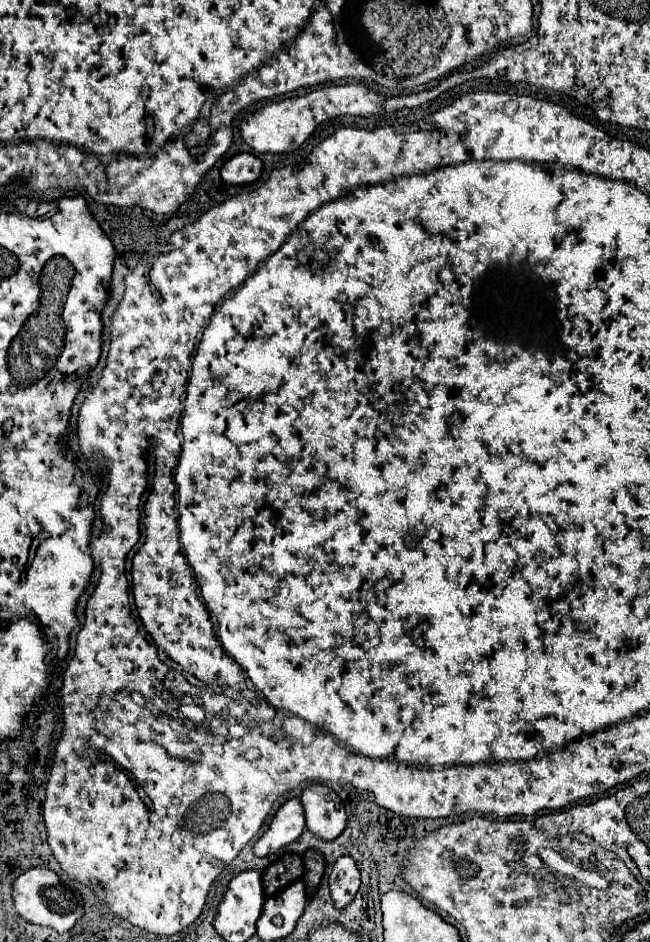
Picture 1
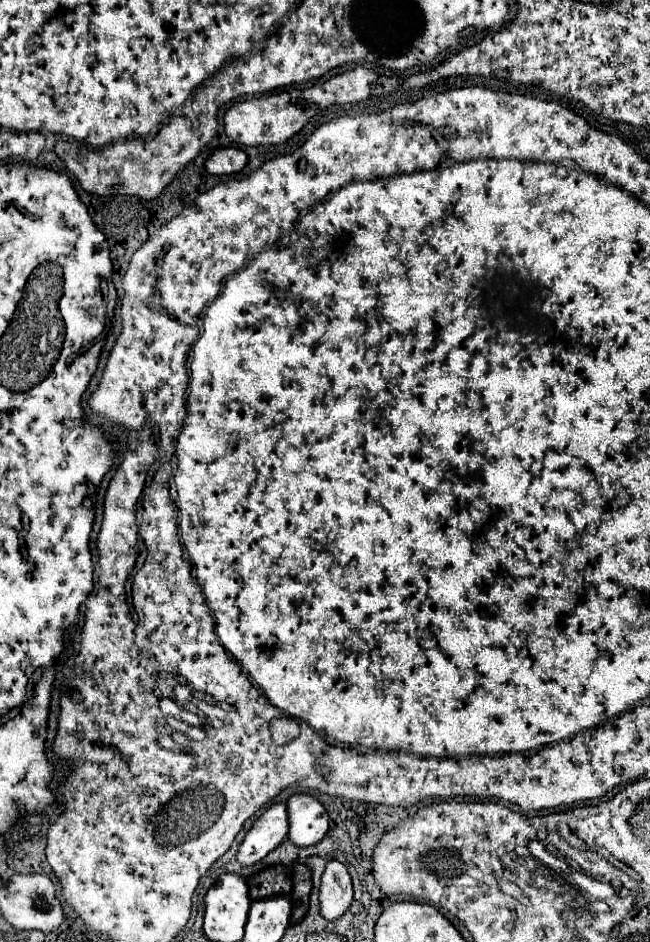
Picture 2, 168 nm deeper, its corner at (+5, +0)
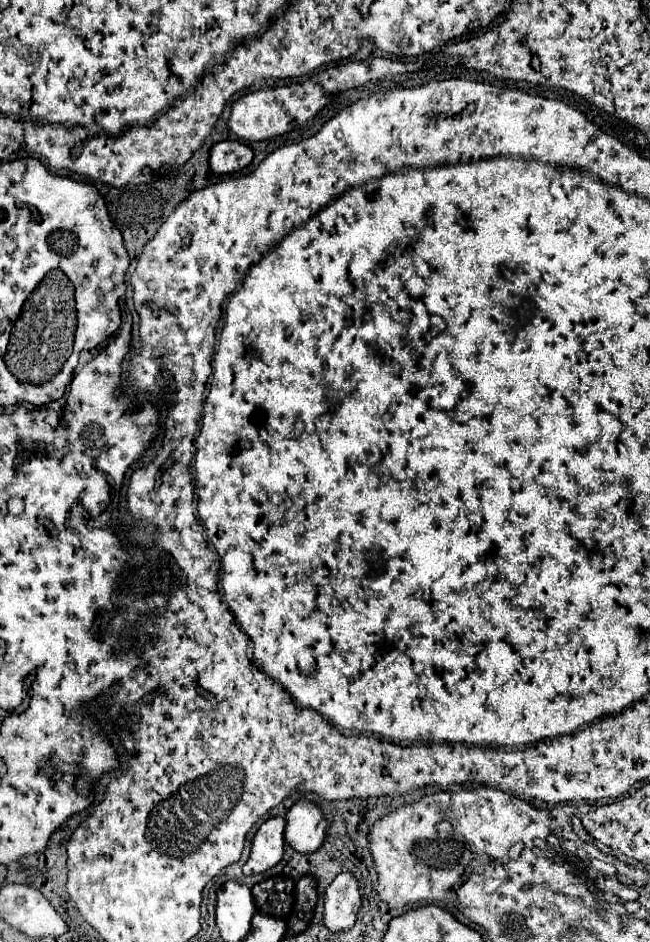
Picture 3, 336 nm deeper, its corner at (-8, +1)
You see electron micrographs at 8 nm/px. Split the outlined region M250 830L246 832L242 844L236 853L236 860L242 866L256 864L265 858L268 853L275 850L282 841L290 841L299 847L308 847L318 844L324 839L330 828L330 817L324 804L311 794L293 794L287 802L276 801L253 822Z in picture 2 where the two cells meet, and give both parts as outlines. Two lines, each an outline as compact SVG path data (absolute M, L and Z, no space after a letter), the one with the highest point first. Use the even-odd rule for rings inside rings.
M296 793L285 804L289 814L287 841L299 847L308 847L324 839L330 828L330 817L318 798Z
M276 801L269 806L246 832L236 853L237 862L246 867L256 864L275 850L282 841L287 841L288 819L285 802Z

